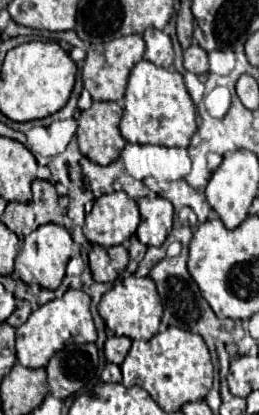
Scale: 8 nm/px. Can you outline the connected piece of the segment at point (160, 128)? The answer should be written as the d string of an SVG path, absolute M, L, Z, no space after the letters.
M148 60L138 62L128 78L124 96L124 116L120 134L132 144L158 144L186 148L196 132L196 106L184 86L182 74L168 68L158 68Z

